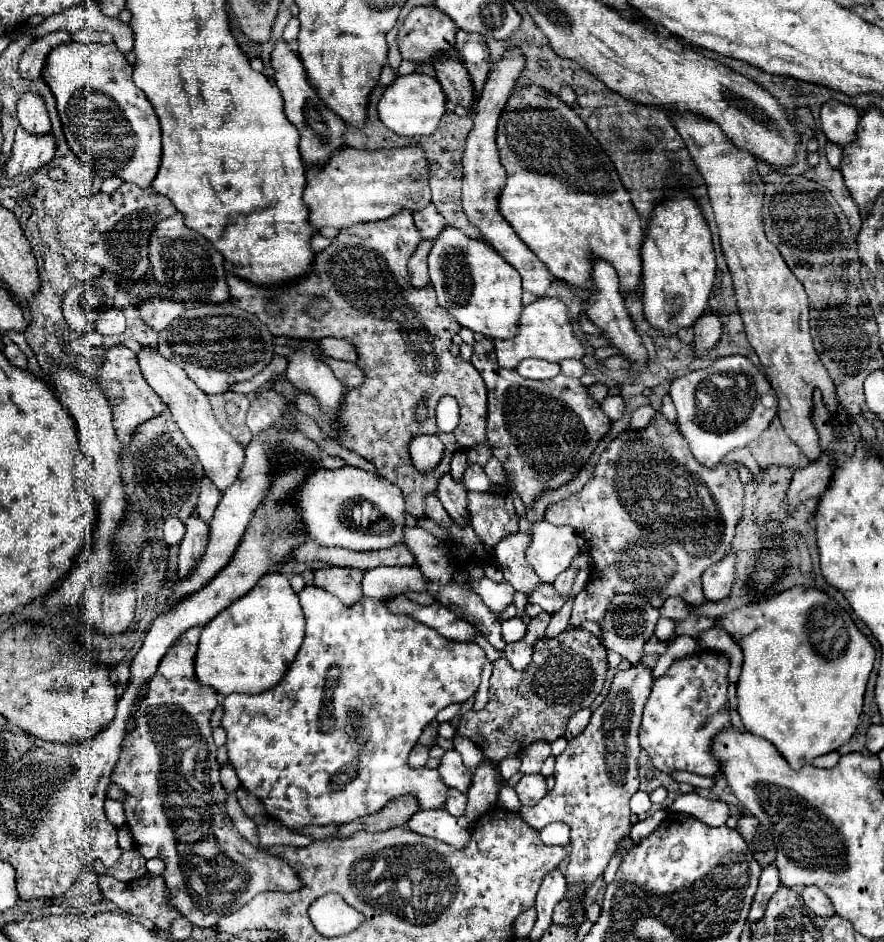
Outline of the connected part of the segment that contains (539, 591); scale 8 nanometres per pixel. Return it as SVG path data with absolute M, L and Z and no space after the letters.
M576 579L576 587L574 587L568 595L564 595L564 597L558 597L558 595L554 593L552 585L542 583L542 585L538 585L538 587L528 595L528 603L536 603L536 605L540 605L546 613L552 615L552 613L560 611L560 607L564 605L564 601L566 601L568 597L576 597L578 591L580 591L580 581L578 581L578 579Z

